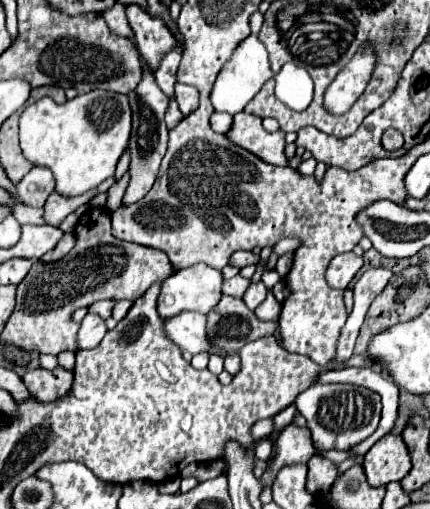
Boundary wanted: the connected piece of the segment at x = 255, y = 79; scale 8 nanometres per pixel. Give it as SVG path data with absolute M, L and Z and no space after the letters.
M248 36L240 44L240 48L236 48L236 52L232 54L232 60L228 60L224 70L216 78L216 84L214 84L214 90L210 96L214 110L216 112L228 112L228 114L242 112L246 108L246 104L252 100L252 96L256 96L260 92L262 84L270 78L274 78L274 74L270 70L268 52L266 52L264 44L256 36Z

